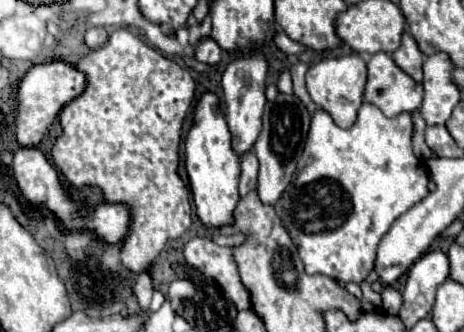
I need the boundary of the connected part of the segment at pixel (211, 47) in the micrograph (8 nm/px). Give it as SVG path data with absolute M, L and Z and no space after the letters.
M213 39L201 41L195 47L195 59L203 61L203 63L209 63L209 65L217 65L219 59L221 59L221 47Z

